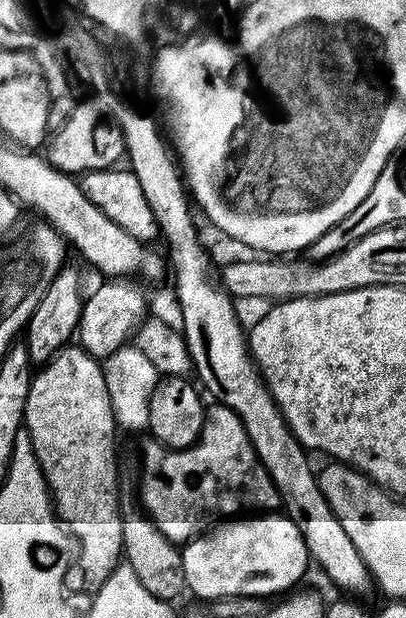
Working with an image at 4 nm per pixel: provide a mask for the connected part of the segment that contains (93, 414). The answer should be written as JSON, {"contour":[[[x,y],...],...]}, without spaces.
{"contour":[[[64,345],[44,364],[41,372],[32,376],[25,406],[24,430],[41,466],[41,472],[51,492],[54,508],[78,542],[78,554],[63,577],[68,593],[97,594],[105,586],[107,577],[121,561],[123,507],[117,504],[117,451],[113,448],[113,434],[119,431],[113,415],[108,385],[102,366],[80,345]]]}

